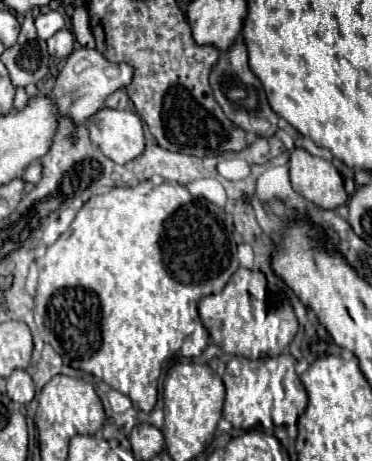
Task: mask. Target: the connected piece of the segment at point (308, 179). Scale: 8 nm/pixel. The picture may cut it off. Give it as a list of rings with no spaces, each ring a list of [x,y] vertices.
[[[294,148],[290,154],[290,182],[298,194],[320,208],[334,210],[348,202],[342,176],[334,164],[304,148]]]

